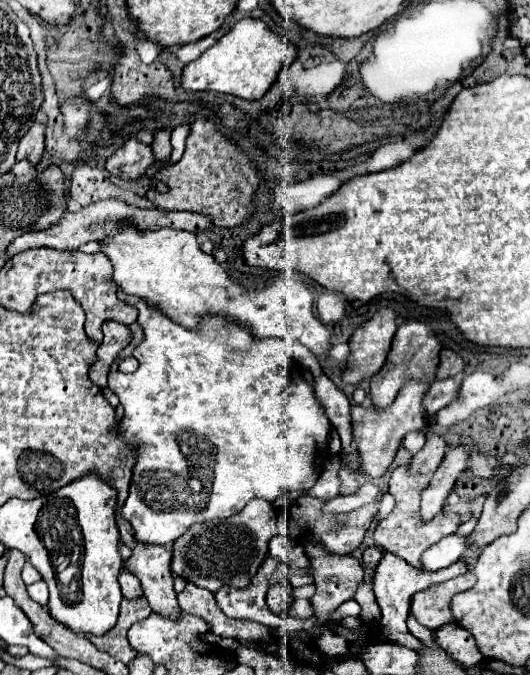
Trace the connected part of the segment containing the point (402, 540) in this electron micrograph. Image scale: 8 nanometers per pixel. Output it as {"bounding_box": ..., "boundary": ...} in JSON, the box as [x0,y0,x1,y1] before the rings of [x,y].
{"bounding_box":[374,465,462,569],"boundary":[[[408,465],[396,467],[392,471],[392,477],[390,477],[390,493],[396,499],[396,507],[384,521],[378,523],[378,527],[374,531],[374,541],[380,549],[402,557],[404,561],[408,561],[416,569],[422,569],[420,555],[430,545],[438,543],[442,537],[446,537],[450,533],[456,533],[460,523],[462,523],[460,515],[450,511],[448,505],[444,505],[442,511],[432,521],[422,521],[422,517],[420,517],[420,497],[422,497],[422,491],[430,485],[430,479],[432,479],[432,475],[420,475],[420,473],[414,475],[414,473],[410,473]]]}

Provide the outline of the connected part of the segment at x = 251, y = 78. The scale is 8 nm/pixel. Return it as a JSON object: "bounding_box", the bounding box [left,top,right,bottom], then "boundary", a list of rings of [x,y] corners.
{"bounding_box":[182,19,296,99],"boundary":[[[260,19],[238,21],[214,47],[184,67],[182,87],[186,91],[220,91],[244,99],[260,99],[276,81],[284,67],[296,59],[296,47],[272,31]]]}

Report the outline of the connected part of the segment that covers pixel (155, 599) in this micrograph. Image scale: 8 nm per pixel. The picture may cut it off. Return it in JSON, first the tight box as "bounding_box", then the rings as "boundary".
{"bounding_box":[118,515,182,621],"boundary":[[[118,515],[118,529],[122,535],[122,543],[134,549],[134,555],[130,559],[126,559],[124,567],[128,567],[142,583],[144,595],[152,607],[154,613],[160,613],[162,617],[172,617],[174,621],[180,619],[182,609],[178,605],[178,595],[174,591],[174,581],[172,581],[172,571],[170,571],[170,563],[172,563],[172,549],[164,547],[164,545],[142,545],[138,541],[134,541],[132,537],[132,527]]]}

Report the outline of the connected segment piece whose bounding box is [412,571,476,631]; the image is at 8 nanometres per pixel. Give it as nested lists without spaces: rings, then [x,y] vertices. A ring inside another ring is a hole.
[[[470,571],[456,579],[430,585],[428,589],[416,593],[416,597],[412,599],[412,615],[420,625],[428,627],[430,631],[436,631],[446,623],[452,623],[454,617],[450,609],[450,599],[456,593],[470,589],[474,583],[476,583],[476,575]]]

